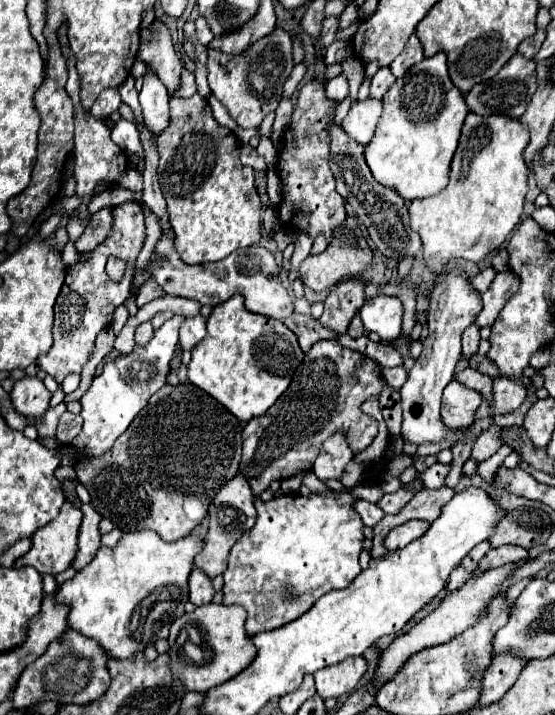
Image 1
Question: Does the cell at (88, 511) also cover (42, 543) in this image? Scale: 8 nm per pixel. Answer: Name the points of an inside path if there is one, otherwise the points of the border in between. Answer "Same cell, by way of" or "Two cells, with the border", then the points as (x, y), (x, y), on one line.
Two cells, with the border (71, 566), (74, 556), (77, 554), (77, 541), (81, 521), (83, 518), (83, 512), (80, 510), (79, 507)

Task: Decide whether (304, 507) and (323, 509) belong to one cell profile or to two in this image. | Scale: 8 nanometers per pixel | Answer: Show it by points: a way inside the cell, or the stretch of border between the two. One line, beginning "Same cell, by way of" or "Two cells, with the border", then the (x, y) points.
Same cell, by way of (313, 513)

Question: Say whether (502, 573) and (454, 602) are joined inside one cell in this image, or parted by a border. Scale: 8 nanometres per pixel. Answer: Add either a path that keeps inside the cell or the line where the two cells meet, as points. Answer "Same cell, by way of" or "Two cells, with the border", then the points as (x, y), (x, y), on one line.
Same cell, by way of (477, 589)

